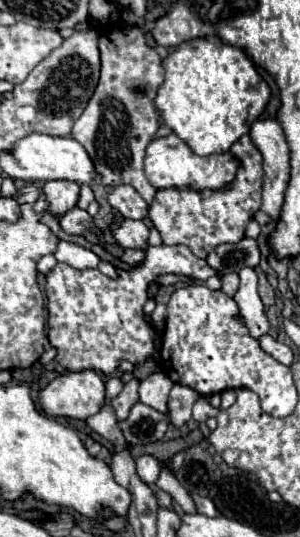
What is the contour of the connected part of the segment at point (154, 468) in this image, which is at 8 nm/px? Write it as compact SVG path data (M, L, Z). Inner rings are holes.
M140 457L136 459L136 469L138 469L140 479L148 485L156 483L156 479L160 475L160 463L140 463Z

